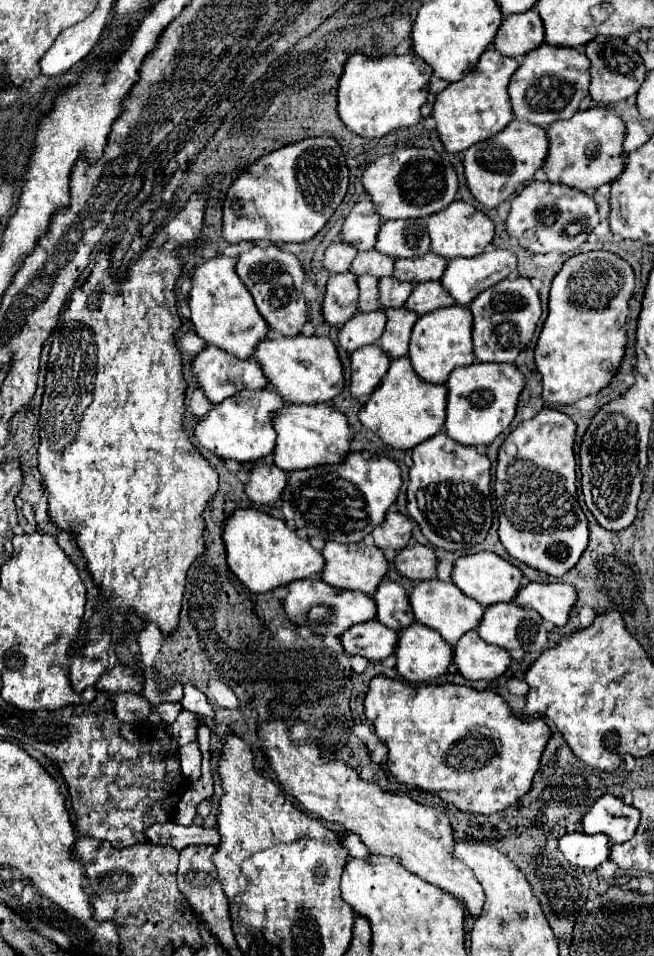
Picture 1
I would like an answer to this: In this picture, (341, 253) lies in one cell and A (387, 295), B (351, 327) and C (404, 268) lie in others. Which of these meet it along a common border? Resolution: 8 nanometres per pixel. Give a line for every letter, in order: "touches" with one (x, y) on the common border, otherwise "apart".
A: apart
B: apart
C: apart

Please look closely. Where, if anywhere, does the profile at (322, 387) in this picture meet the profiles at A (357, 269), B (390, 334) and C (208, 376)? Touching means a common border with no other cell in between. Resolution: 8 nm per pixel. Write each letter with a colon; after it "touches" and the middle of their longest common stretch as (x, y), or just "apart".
A: apart
B: apart
C: touches (261, 370)

